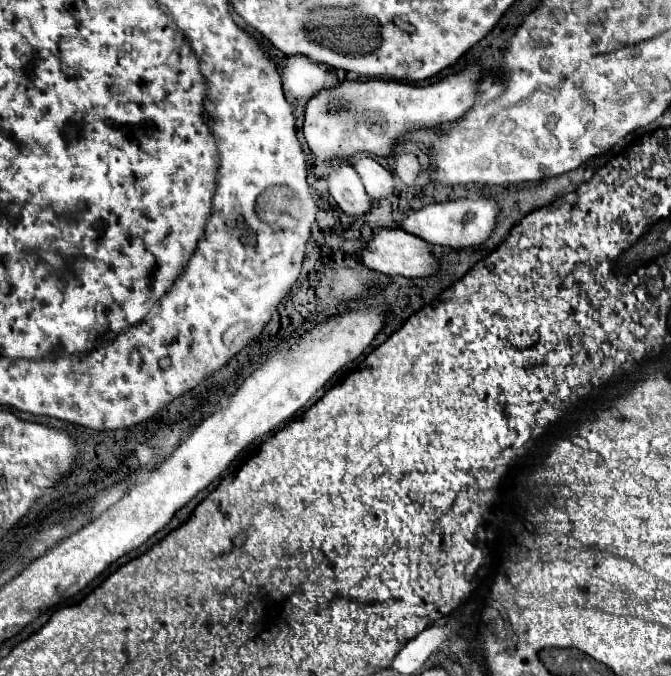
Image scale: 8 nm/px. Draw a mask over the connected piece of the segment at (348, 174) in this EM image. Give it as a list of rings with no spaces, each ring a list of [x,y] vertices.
[[[333,162],[333,166],[329,166],[329,194],[347,216],[361,218],[371,210],[371,198],[361,178],[347,162]]]

